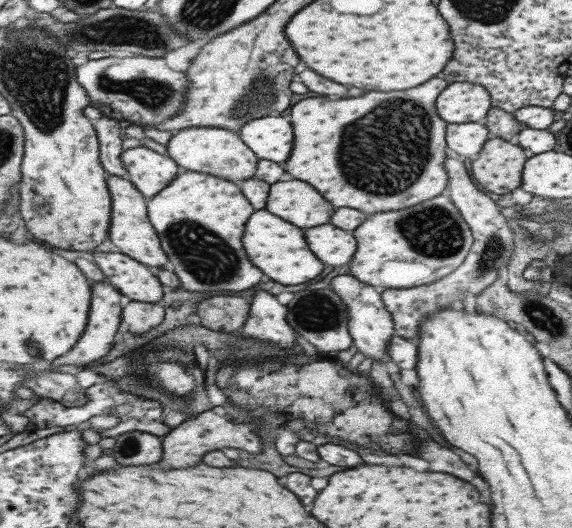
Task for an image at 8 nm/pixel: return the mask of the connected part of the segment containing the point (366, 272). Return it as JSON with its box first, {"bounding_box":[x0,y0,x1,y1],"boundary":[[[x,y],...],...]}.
{"bounding_box":[349,193,472,289],"boundary":[[[445,193],[399,211],[369,215],[353,234],[358,238],[358,252],[350,263],[349,273],[379,289],[433,284],[455,270],[472,244],[466,221]]]}

